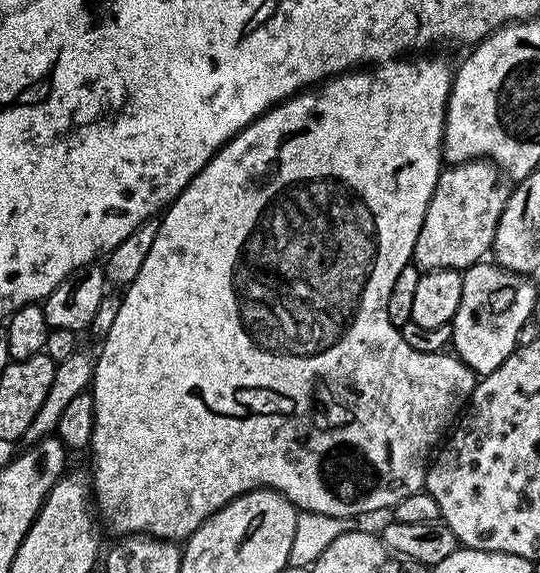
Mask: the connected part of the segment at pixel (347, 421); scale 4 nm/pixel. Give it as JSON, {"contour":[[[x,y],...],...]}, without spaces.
{"contour":[[[418,56],[415,62],[410,60],[398,60],[393,64],[378,64],[373,67],[371,74],[358,74],[362,72],[347,72],[337,75],[336,80],[330,80],[321,87],[319,94],[314,92],[302,92],[297,96],[286,99],[285,102],[274,107],[272,112],[267,112],[252,123],[247,129],[242,130],[236,137],[230,139],[225,146],[218,149],[217,154],[202,171],[195,176],[193,183],[186,193],[178,197],[177,202],[170,203],[168,209],[161,215],[158,235],[154,241],[154,250],[148,252],[146,266],[140,268],[140,276],[136,282],[121,295],[122,306],[116,316],[116,324],[107,332],[101,343],[102,352],[96,356],[96,369],[92,383],[94,395],[94,437],[92,439],[92,451],[94,450],[94,478],[98,481],[98,498],[114,513],[118,526],[122,532],[153,532],[157,537],[167,540],[182,540],[188,532],[193,532],[206,521],[210,515],[225,506],[227,501],[237,498],[239,494],[247,490],[257,490],[260,484],[265,484],[269,489],[279,491],[291,500],[296,500],[302,508],[312,508],[316,514],[337,514],[339,516],[351,516],[350,514],[370,514],[377,506],[393,508],[402,499],[410,494],[419,493],[426,485],[426,472],[428,469],[428,457],[426,449],[438,438],[442,425],[449,420],[450,414],[457,415],[458,402],[465,403],[469,395],[474,393],[476,375],[468,370],[464,363],[450,352],[437,354],[418,354],[409,344],[402,339],[401,329],[395,328],[386,317],[386,296],[394,286],[394,276],[402,271],[404,266],[411,265],[412,251],[418,239],[418,227],[424,224],[426,204],[432,200],[434,183],[442,174],[444,159],[442,157],[442,123],[444,121],[444,108],[448,104],[450,95],[450,83],[452,81],[452,66],[449,66],[442,58],[426,58],[430,56]]]}

